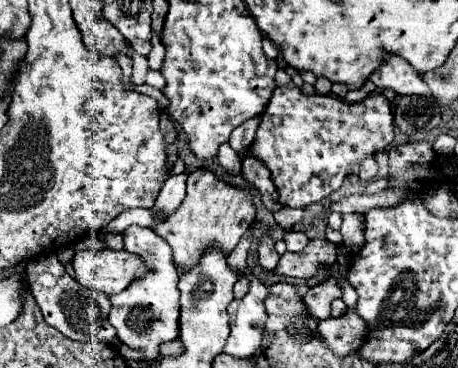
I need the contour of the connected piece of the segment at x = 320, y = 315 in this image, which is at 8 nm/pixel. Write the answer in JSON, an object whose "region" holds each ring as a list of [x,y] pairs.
{"region":[[[330,276],[326,282],[310,288],[304,298],[306,298],[306,308],[310,308],[310,314],[316,320],[326,320],[326,318],[330,318],[328,316],[330,314],[330,302],[340,298],[340,296],[342,296],[342,290],[340,290],[338,278]]]}

